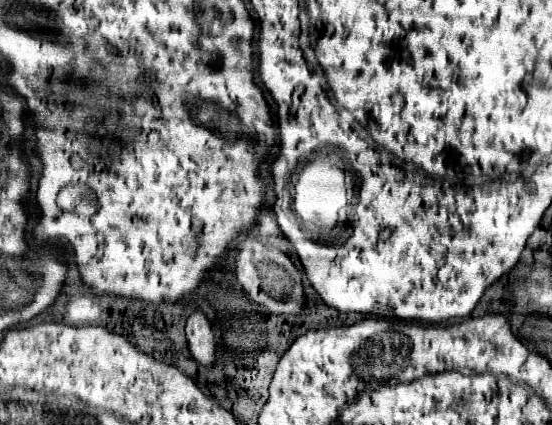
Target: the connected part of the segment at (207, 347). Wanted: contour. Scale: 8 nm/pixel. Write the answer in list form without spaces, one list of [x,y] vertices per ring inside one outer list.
[[[197,310],[187,318],[185,324],[185,334],[189,342],[189,350],[197,362],[203,366],[213,366],[215,364],[215,340],[213,340],[213,328],[207,316]]]

